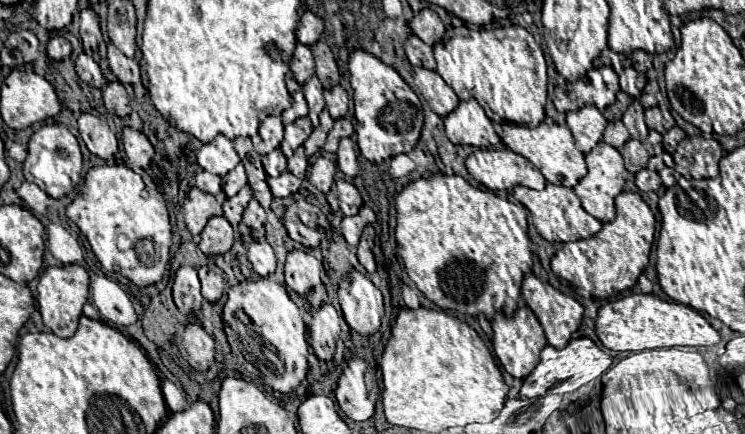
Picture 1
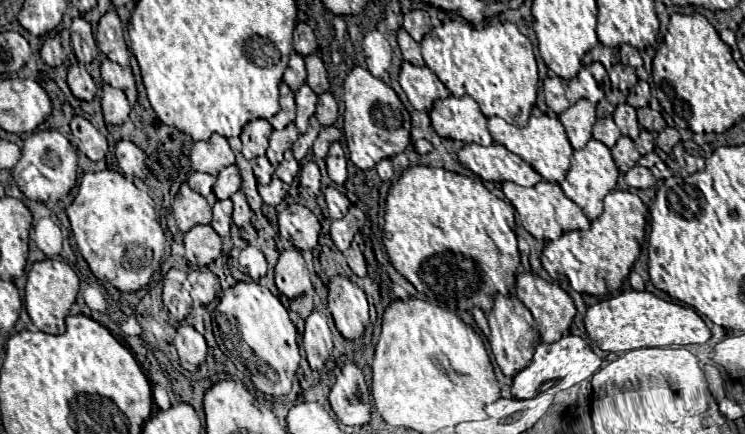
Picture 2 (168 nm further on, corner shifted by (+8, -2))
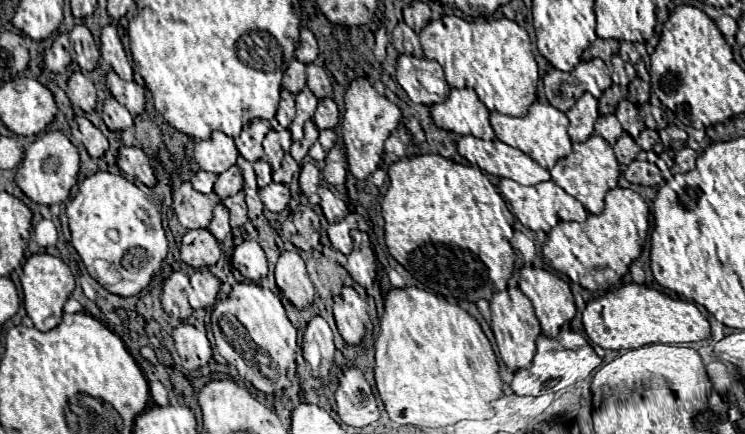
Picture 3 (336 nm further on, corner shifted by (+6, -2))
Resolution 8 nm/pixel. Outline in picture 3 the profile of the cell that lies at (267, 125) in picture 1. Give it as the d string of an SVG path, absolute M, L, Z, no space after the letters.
M251 120L249 124L243 126L243 132L241 132L241 136L235 140L235 142L237 142L235 146L237 146L239 154L241 154L245 160L255 162L255 160L259 160L259 158L263 156L263 146L261 146L261 142L263 142L265 134L269 132L269 128L271 128L271 124L269 124L267 120Z

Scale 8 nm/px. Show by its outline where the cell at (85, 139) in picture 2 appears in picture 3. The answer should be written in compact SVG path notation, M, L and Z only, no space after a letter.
M73 116L69 120L71 126L71 134L87 148L91 158L103 158L103 154L109 148L107 138L101 134L101 130L97 130L87 118L83 116Z

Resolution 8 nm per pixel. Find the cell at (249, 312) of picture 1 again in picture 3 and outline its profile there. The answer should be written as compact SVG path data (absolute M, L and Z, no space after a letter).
M237 282L229 296L219 300L211 314L211 330L219 354L237 366L239 376L249 380L257 390L271 394L289 388L295 378L297 330L289 322L277 294L253 282Z

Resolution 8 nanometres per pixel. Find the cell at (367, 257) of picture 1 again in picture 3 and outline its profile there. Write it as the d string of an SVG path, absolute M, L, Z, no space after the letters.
M352 230L353 252L347 256L347 272L349 276L363 288L371 288L375 280L375 256L371 250L370 240L367 233L360 230Z

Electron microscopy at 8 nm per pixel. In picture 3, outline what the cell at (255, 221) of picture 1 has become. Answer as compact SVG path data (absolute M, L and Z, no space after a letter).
M243 192L225 198L223 204L225 204L225 208L231 214L231 226L243 226L249 220L247 218L247 204L245 204L245 194Z

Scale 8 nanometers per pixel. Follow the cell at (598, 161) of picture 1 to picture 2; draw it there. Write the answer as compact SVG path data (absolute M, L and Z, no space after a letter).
M589 140L583 150L575 150L571 156L571 170L567 172L565 180L561 182L561 188L567 198L571 198L589 220L597 220L603 212L603 198L615 190L619 178L619 170L613 162L613 156L605 144L599 140Z

